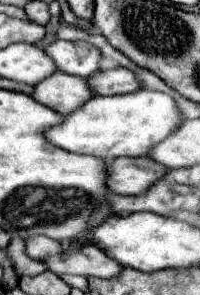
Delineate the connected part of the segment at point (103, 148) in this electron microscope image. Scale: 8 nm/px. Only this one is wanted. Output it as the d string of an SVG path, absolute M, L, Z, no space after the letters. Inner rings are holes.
M136 90L132 94L120 96L92 96L82 108L64 116L60 126L48 128L44 136L54 146L76 152L90 154L102 160L114 160L118 156L146 156L146 152L160 140L164 140L182 122L174 100L164 92Z

